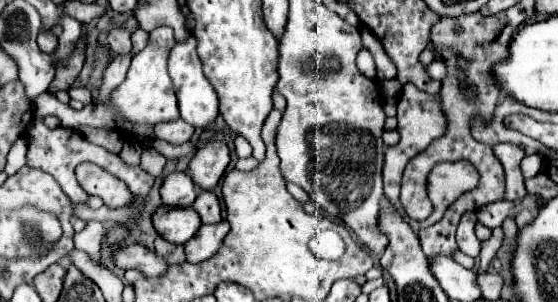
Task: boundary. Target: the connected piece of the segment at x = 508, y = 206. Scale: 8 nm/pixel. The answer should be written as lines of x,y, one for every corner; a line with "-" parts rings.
526,195
517,201
493,201
477,209
477,219
487,227
499,227
505,217
515,217
519,211
527,209
534,212
537,208
539,195

